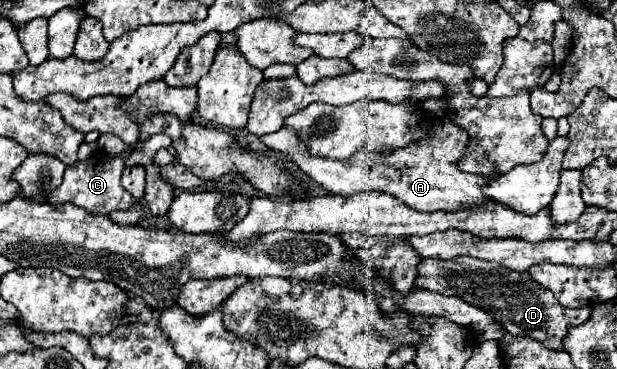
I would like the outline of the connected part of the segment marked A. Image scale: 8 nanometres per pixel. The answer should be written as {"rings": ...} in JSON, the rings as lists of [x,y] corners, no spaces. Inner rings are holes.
{"rings":[[[441,116],[435,120],[429,134],[425,134],[425,140],[413,142],[405,148],[397,148],[389,156],[383,156],[371,148],[361,148],[361,152],[353,154],[349,160],[343,160],[343,162],[315,158],[315,156],[309,156],[309,152],[305,152],[305,146],[297,138],[297,134],[289,128],[281,128],[279,132],[263,136],[261,142],[267,144],[271,150],[287,154],[289,160],[301,166],[301,170],[307,176],[311,176],[317,184],[321,184],[331,194],[353,196],[353,194],[369,192],[369,190],[387,192],[393,198],[401,200],[403,204],[419,212],[437,212],[437,210],[457,212],[461,208],[485,206],[493,200],[483,196],[483,188],[499,176],[499,174],[483,176],[483,174],[471,174],[471,172],[459,170],[461,156],[467,152],[467,146],[469,146],[469,136],[461,126],[453,124],[447,116]]]}

